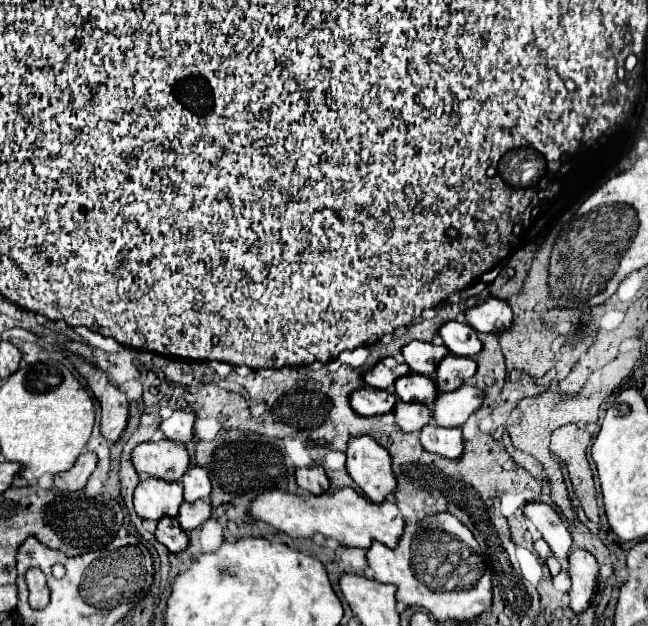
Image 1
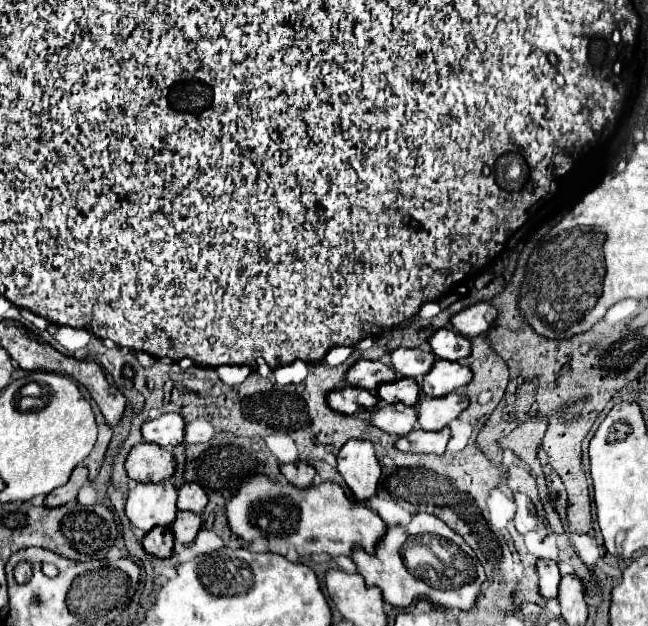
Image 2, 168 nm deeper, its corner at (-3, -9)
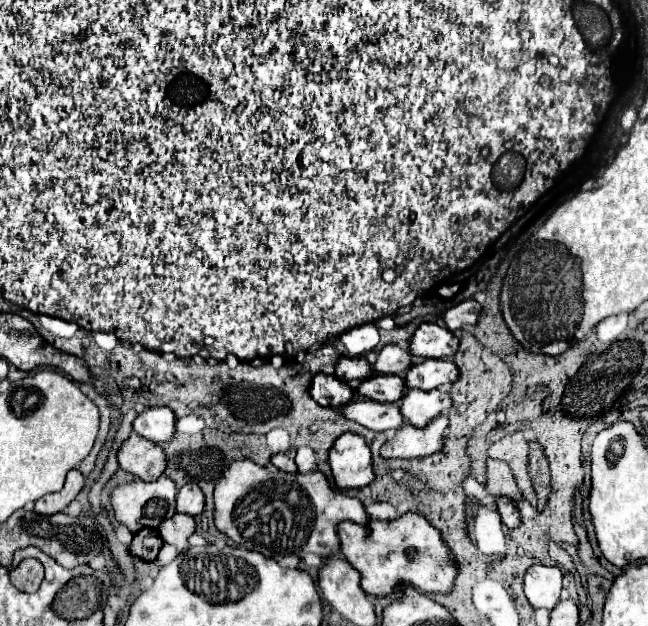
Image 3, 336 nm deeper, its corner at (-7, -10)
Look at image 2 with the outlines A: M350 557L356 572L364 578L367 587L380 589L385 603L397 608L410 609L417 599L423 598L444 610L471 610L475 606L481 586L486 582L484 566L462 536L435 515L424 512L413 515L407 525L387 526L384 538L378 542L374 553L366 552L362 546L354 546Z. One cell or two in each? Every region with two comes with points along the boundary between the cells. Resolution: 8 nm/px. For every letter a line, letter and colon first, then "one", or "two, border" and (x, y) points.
A: one

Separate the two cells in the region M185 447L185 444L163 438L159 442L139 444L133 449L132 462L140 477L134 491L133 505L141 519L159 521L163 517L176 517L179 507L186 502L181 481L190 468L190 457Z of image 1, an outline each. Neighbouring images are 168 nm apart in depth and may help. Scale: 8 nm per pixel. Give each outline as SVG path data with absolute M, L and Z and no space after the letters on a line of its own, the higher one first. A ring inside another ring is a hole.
M163 438L159 442L148 441L135 447L132 462L140 479L162 478L168 482L181 482L190 468L185 444Z
M162 478L140 479L135 487L133 505L141 519L161 520L176 517L179 507L186 502L181 482L168 482Z

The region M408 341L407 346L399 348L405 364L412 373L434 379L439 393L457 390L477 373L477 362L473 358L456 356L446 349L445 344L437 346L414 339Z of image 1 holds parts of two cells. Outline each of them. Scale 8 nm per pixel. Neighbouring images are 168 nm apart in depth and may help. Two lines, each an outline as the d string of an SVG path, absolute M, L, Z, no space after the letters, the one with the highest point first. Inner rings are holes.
M414 339L408 341L407 346L399 348L405 358L405 364L409 366L412 373L430 376L431 379L434 379L439 363L450 351L446 349L445 344L437 346L431 342L420 342Z
M449 353L439 363L434 375L434 382L437 384L439 393L457 390L464 385L465 380L475 376L477 368L477 362L473 358Z

